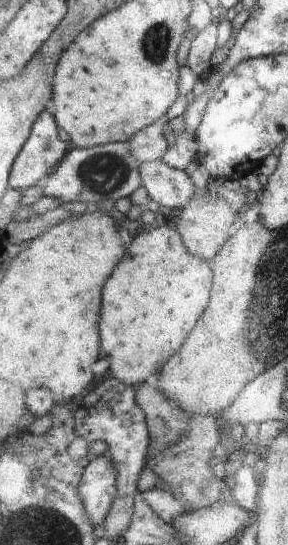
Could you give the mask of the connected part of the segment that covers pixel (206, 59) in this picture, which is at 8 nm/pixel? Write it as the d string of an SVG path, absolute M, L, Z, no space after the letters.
M213 20L213 23L205 28L193 42L188 62L199 78L203 78L203 74L211 68L209 64L212 63L215 52L220 48L218 26L218 21Z

